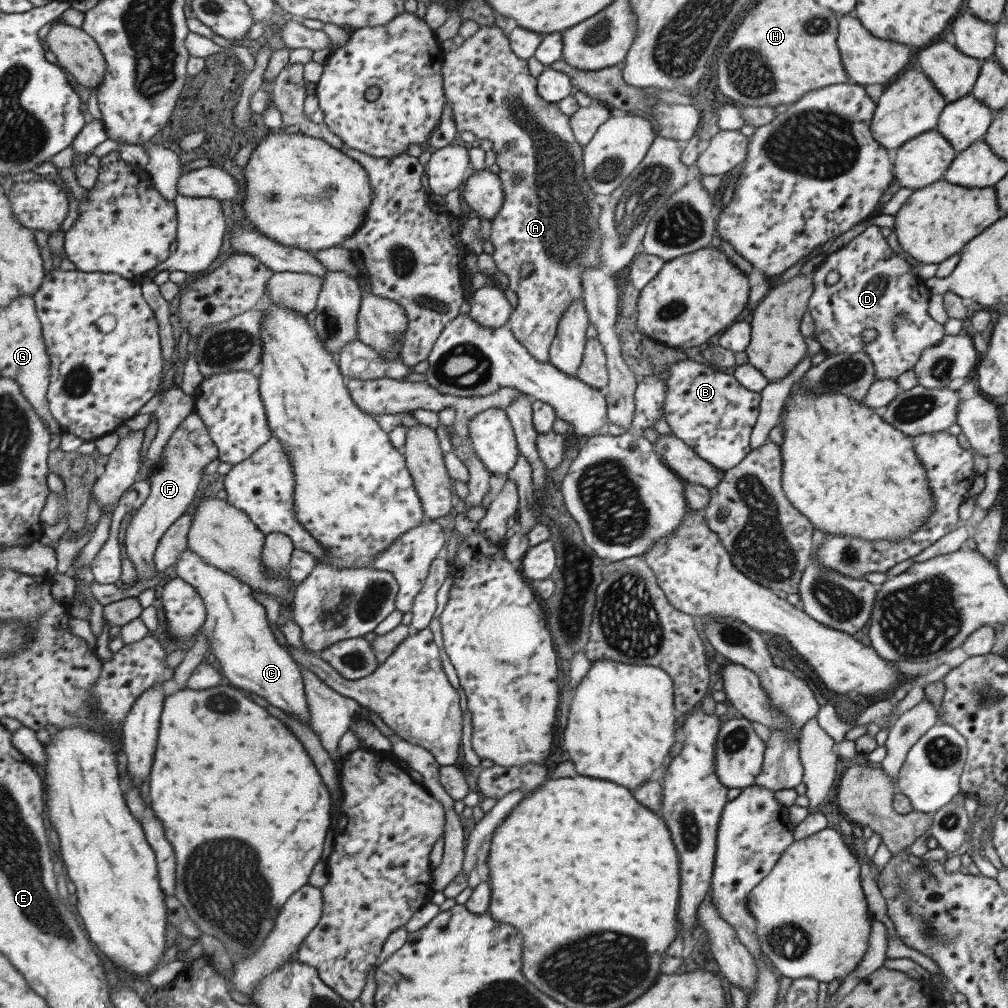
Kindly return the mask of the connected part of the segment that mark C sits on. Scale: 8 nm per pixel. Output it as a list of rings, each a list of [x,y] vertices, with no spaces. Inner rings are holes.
[[[189,548],[178,556],[174,564],[177,578],[190,584],[204,602],[206,619],[201,630],[208,640],[209,652],[219,662],[221,674],[233,687],[245,693],[254,692],[271,706],[279,708],[310,727],[309,711],[303,681],[297,663],[275,639],[267,626],[265,610],[251,597],[251,588],[243,581],[205,564]]]

